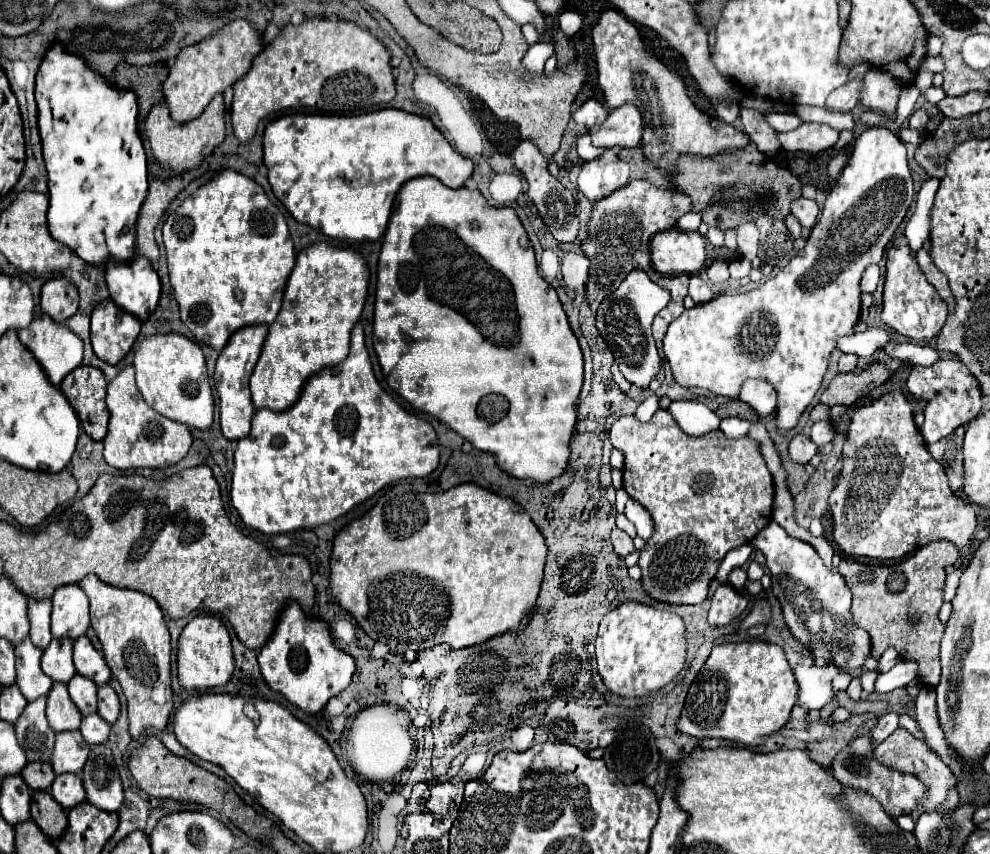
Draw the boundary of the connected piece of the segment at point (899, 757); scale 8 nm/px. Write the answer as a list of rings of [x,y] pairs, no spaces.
[[[897,728],[885,742],[881,742],[877,748],[875,748],[875,756],[879,762],[883,762],[885,766],[889,768],[895,768],[895,770],[901,770],[901,772],[915,772],[927,786],[927,792],[929,792],[929,798],[925,802],[925,808],[937,808],[941,802],[945,802],[947,798],[947,790],[953,788],[957,782],[955,782],[955,776],[951,774],[951,770],[939,760],[937,754],[929,752],[929,748],[925,746],[925,742],[917,740],[909,730],[905,728]]]

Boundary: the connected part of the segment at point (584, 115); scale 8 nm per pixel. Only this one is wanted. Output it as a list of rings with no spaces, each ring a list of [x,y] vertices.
[[[587,100],[575,114],[573,114],[573,120],[577,124],[583,124],[587,128],[595,126],[595,124],[601,124],[609,114],[609,108],[605,104],[601,104],[599,100]]]

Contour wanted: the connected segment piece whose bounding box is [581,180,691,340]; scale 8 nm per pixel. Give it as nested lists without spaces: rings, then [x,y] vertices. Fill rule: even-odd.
[[[631,180],[625,186],[621,186],[621,190],[615,190],[613,194],[607,194],[605,198],[601,198],[601,202],[593,204],[591,210],[591,218],[587,224],[587,240],[581,242],[581,250],[583,254],[591,260],[591,268],[589,268],[589,280],[587,280],[587,300],[589,306],[595,314],[595,310],[599,308],[601,300],[605,296],[609,296],[631,270],[643,270],[655,284],[667,288],[671,292],[671,302],[667,308],[663,308],[657,318],[653,320],[653,336],[655,340],[663,340],[667,326],[681,316],[683,308],[683,300],[687,296],[687,284],[689,284],[689,276],[681,274],[681,276],[661,276],[659,272],[653,270],[651,266],[651,254],[649,254],[649,242],[657,232],[669,230],[677,224],[677,220],[691,212],[691,202],[689,196],[683,196],[671,188],[663,190],[653,186],[647,180]]]

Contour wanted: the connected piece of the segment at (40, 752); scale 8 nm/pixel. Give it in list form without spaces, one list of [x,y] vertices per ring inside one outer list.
[[[37,698],[33,702],[27,702],[21,718],[15,722],[15,732],[19,746],[27,754],[27,760],[49,760],[55,744],[55,732],[47,724],[45,718],[45,700]]]

